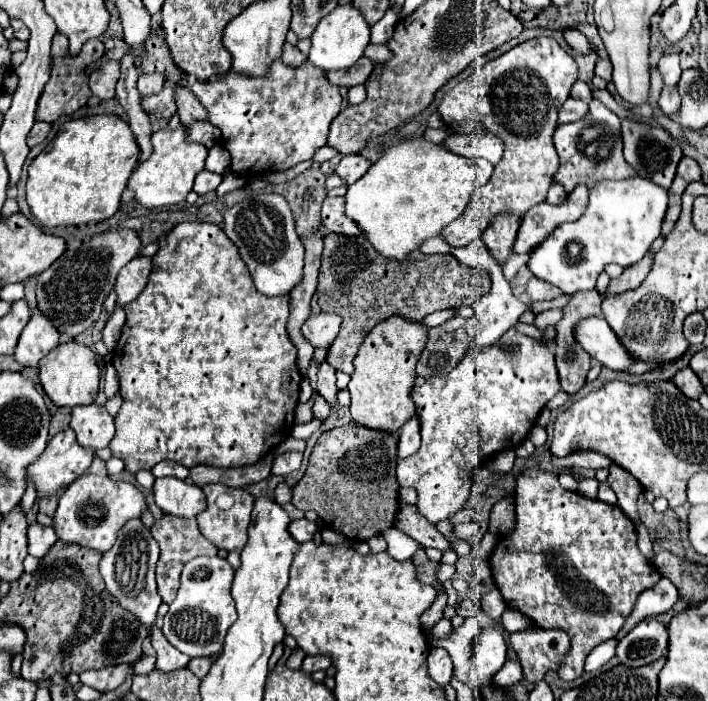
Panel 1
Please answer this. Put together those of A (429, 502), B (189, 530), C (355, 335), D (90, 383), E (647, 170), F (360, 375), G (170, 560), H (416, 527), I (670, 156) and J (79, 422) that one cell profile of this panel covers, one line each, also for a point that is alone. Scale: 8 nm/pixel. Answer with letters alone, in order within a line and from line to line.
A
B G
C
D
E I
F
H
J

